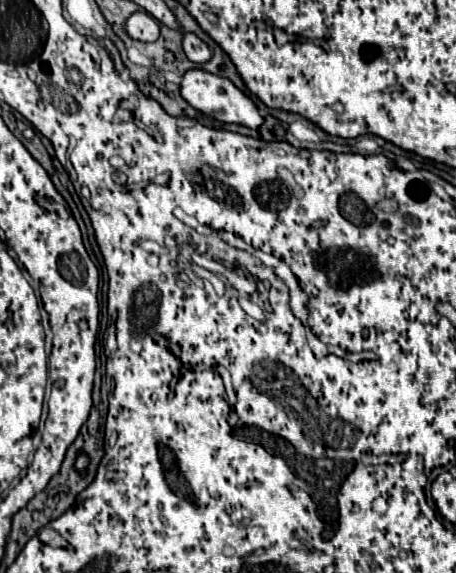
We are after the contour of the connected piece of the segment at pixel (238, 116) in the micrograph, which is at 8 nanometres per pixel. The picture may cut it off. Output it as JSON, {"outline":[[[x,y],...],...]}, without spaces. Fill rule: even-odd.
{"outline":[[[189,70],[185,76],[183,76],[183,82],[181,82],[181,96],[193,106],[197,108],[199,112],[219,120],[219,122],[225,122],[225,124],[241,124],[241,126],[247,126],[247,128],[259,128],[265,118],[259,114],[255,102],[243,92],[239,90],[229,78],[221,78],[221,76],[215,76],[207,70]]]}

